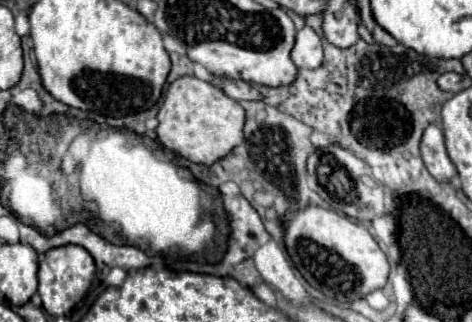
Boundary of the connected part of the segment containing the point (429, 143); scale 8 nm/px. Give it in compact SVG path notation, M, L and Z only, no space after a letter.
M430 125L424 131L420 151L422 151L422 159L424 159L426 169L430 171L432 177L436 177L436 181L450 181L452 177L456 177L456 167L446 153L444 135L442 135L440 127Z

